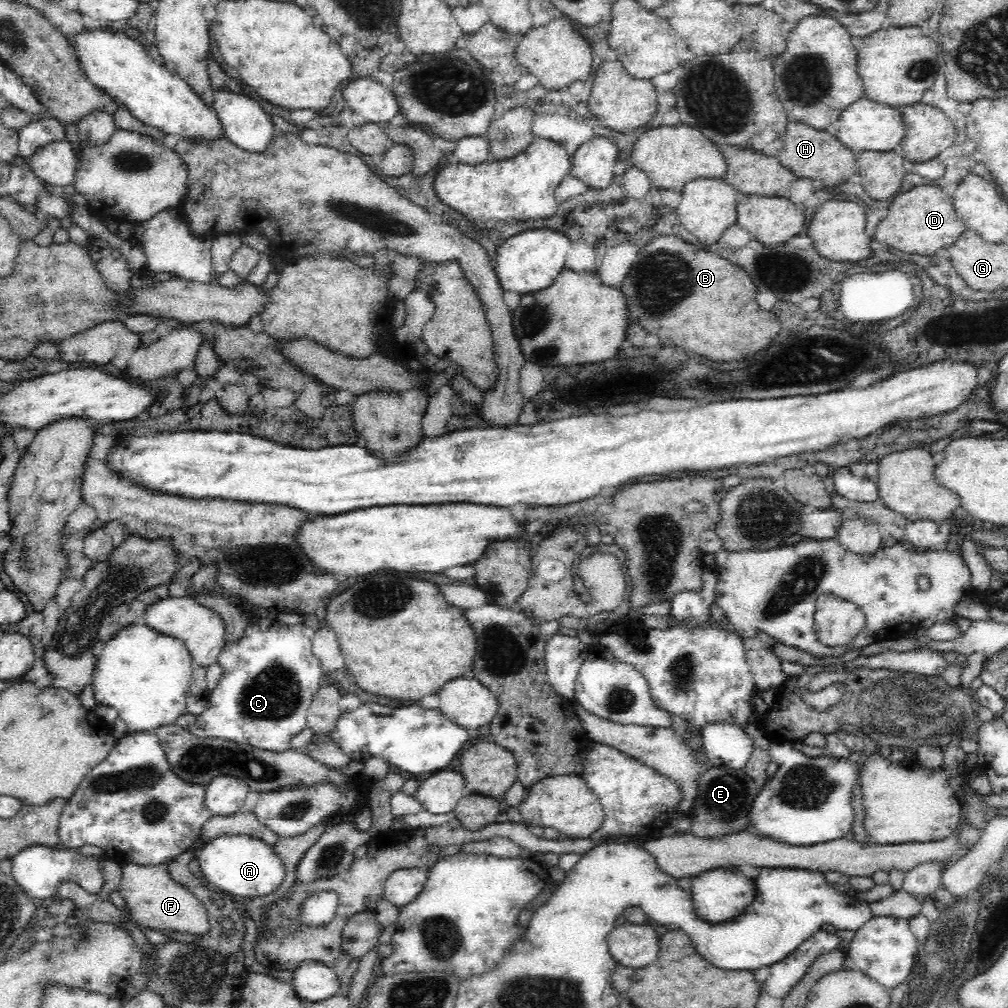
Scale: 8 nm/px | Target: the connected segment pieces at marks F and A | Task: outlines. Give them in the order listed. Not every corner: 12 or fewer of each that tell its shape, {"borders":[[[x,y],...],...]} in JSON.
{"borders":[[[166,864],[122,865],[132,920],[202,935],[204,905]],[[242,834],[198,852],[204,878],[250,900],[279,893],[273,846]]]}

